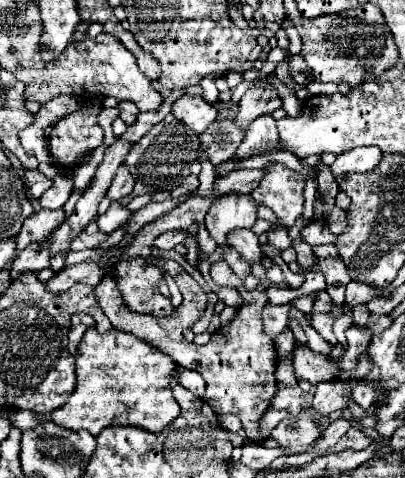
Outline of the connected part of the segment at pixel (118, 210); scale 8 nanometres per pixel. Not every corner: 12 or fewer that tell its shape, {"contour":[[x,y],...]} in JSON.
{"contour":[[117,202],[97,218],[101,232],[111,234],[131,212]]}

